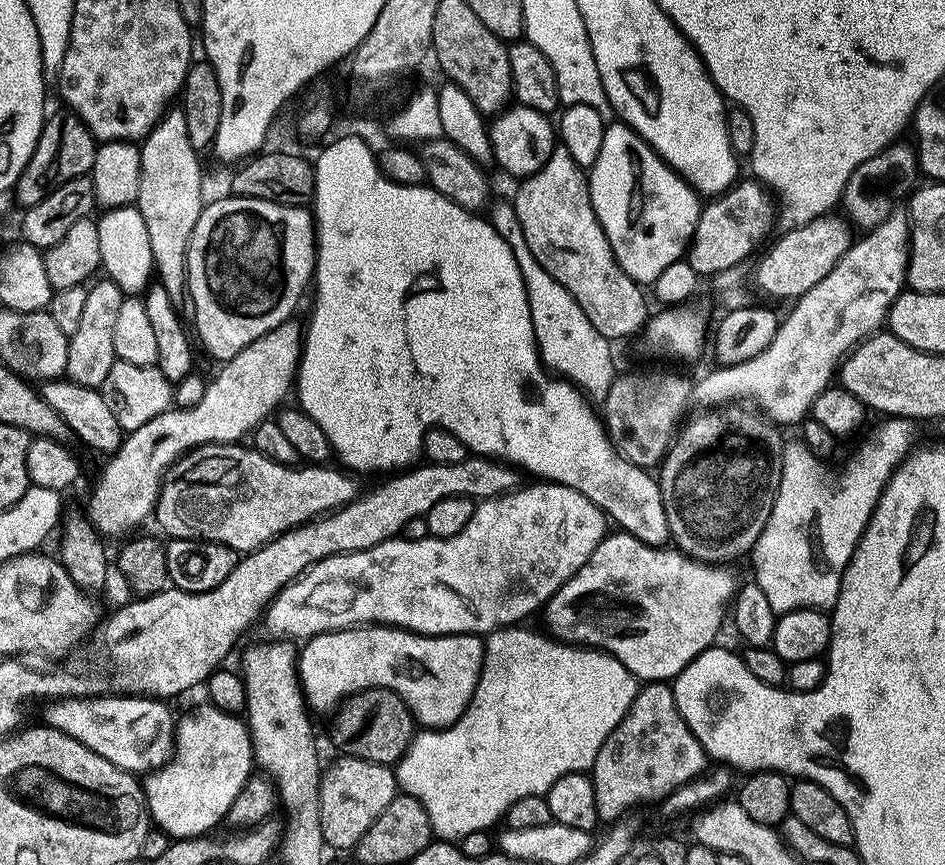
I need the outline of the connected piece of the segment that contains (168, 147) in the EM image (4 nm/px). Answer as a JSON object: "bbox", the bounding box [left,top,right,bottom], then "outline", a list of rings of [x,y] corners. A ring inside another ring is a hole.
{"bbox":[136,109,206,302],"outline":[[[171,109],[160,120],[159,126],[143,141],[140,149],[142,154],[142,183],[139,202],[136,207],[146,221],[146,228],[150,235],[153,265],[159,281],[166,288],[172,300],[178,302],[187,295],[188,248],[193,238],[194,227],[198,226],[198,220],[206,207],[204,178],[200,164],[201,157],[190,145],[183,109]]]}

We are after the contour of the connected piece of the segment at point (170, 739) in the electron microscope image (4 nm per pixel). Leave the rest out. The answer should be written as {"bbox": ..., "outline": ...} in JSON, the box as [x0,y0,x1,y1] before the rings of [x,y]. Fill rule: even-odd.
{"bbox":[47,694,177,774],"outline":[[[107,694],[99,698],[89,699],[61,699],[51,705],[48,712],[47,727],[56,728],[62,734],[82,742],[94,754],[106,758],[114,766],[129,774],[151,774],[159,772],[173,759],[176,746],[177,717],[172,717],[172,712],[163,699],[141,698],[139,695]]]}

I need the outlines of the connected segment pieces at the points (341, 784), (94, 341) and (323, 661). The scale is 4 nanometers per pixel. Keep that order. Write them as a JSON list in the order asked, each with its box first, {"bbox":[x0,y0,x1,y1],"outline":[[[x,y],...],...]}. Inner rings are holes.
[{"bbox":[320,758,398,830],"outline":[[[340,758],[340,761],[328,768],[320,786],[321,830],[326,828],[367,828],[370,830],[398,795],[397,773],[384,764],[372,761]]]},{"bbox":[67,278,126,390],"outline":[[[102,278],[94,288],[88,290],[84,313],[80,319],[78,332],[69,339],[70,362],[68,363],[67,379],[87,388],[100,390],[106,382],[110,370],[117,359],[114,350],[115,322],[119,317],[119,308],[126,294],[112,280]]]},{"bbox":[299,626,485,730],"outline":[[[361,626],[344,632],[328,632],[309,640],[299,655],[299,673],[307,705],[317,716],[341,707],[343,698],[351,698],[370,688],[392,691],[411,710],[417,725],[428,730],[441,730],[459,722],[470,706],[484,669],[485,641],[478,636],[420,636],[403,628]]]}]

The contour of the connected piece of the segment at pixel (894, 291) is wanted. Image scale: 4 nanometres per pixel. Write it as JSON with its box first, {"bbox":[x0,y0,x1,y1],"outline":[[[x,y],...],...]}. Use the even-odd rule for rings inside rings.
{"bbox":[695,210,912,426],"outline":[[[900,210],[893,211],[892,215],[884,224],[867,233],[862,239],[865,240],[857,239],[855,243],[853,243],[850,251],[842,258],[842,262],[838,262],[838,266],[834,266],[834,270],[830,270],[830,274],[826,274],[826,278],[822,278],[822,282],[818,282],[818,286],[814,286],[814,290],[810,290],[805,296],[801,296],[799,300],[795,301],[793,308],[796,309],[789,314],[788,320],[786,316],[786,319],[781,323],[780,329],[778,330],[778,338],[774,338],[774,342],[770,342],[770,350],[758,354],[758,358],[754,358],[750,362],[739,364],[733,368],[717,367],[715,369],[717,372],[710,373],[701,384],[697,383],[695,385],[695,403],[697,405],[699,403],[704,404],[703,406],[727,406],[733,402],[751,402],[763,415],[767,416],[768,419],[777,426],[796,423],[799,425],[801,421],[811,413],[814,402],[818,400],[821,394],[828,388],[833,387],[834,381],[838,376],[838,371],[844,361],[847,360],[865,340],[868,340],[871,336],[877,335],[877,333],[887,325],[888,315],[894,306],[894,302],[906,291],[908,282],[908,257],[912,251],[912,229],[910,227],[909,213],[907,211],[900,212]]]}

